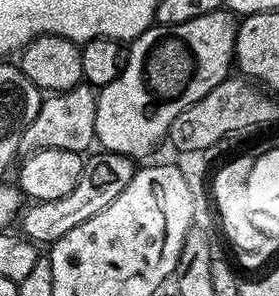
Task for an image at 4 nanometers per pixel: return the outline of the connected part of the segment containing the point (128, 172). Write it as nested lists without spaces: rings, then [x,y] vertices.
[[[100,151],[99,154],[90,155],[85,160],[85,166],[80,172],[79,181],[75,189],[63,198],[38,201],[32,203],[20,215],[20,231],[34,244],[38,246],[51,246],[63,234],[73,230],[75,226],[81,225],[99,211],[105,210],[123,192],[123,187],[131,182],[136,172],[134,161],[127,156],[115,154],[114,152]]]

